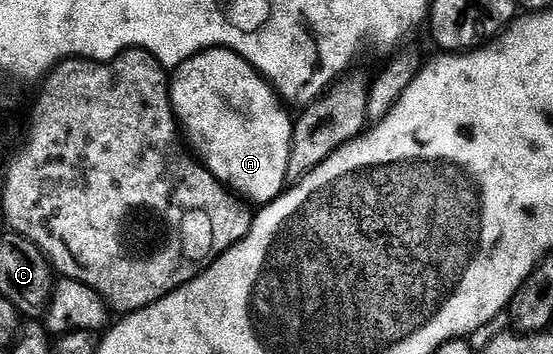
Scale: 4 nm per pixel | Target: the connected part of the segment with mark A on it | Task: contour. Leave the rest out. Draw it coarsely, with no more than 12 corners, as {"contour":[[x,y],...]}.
{"contour":[[241,54],[177,67],[170,103],[185,141],[233,193],[287,189],[294,134],[256,118],[270,83]]}

